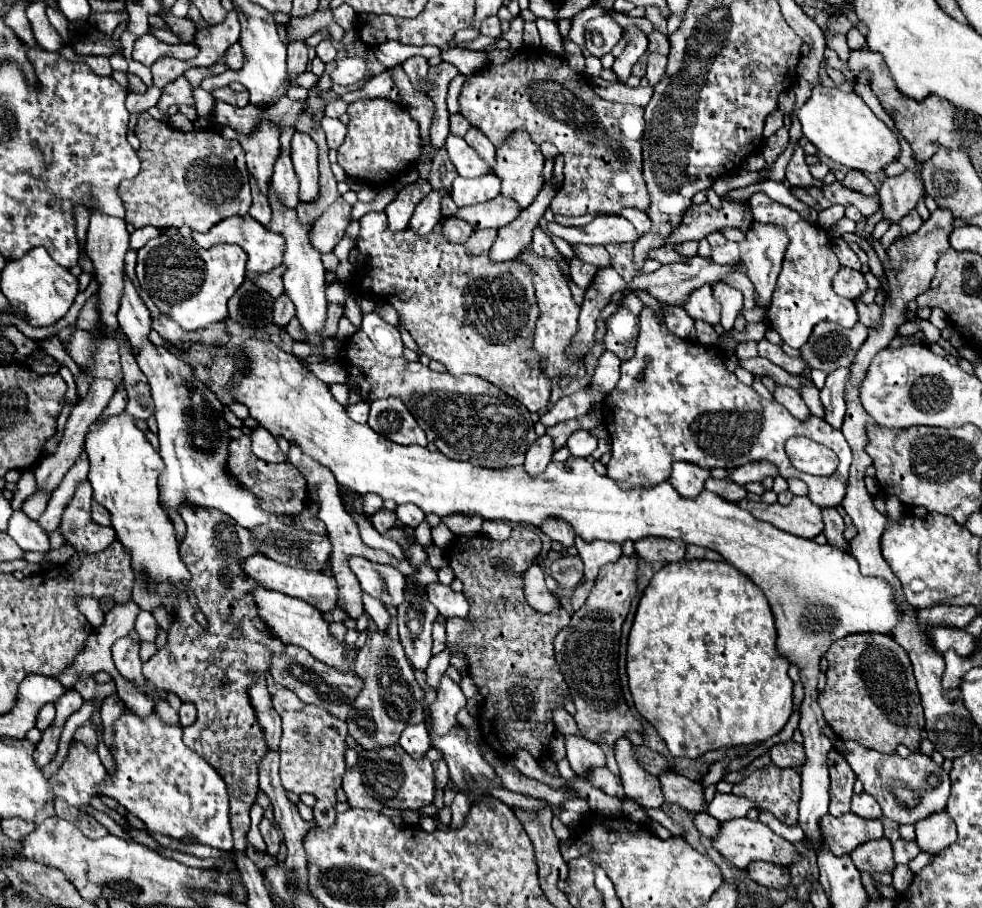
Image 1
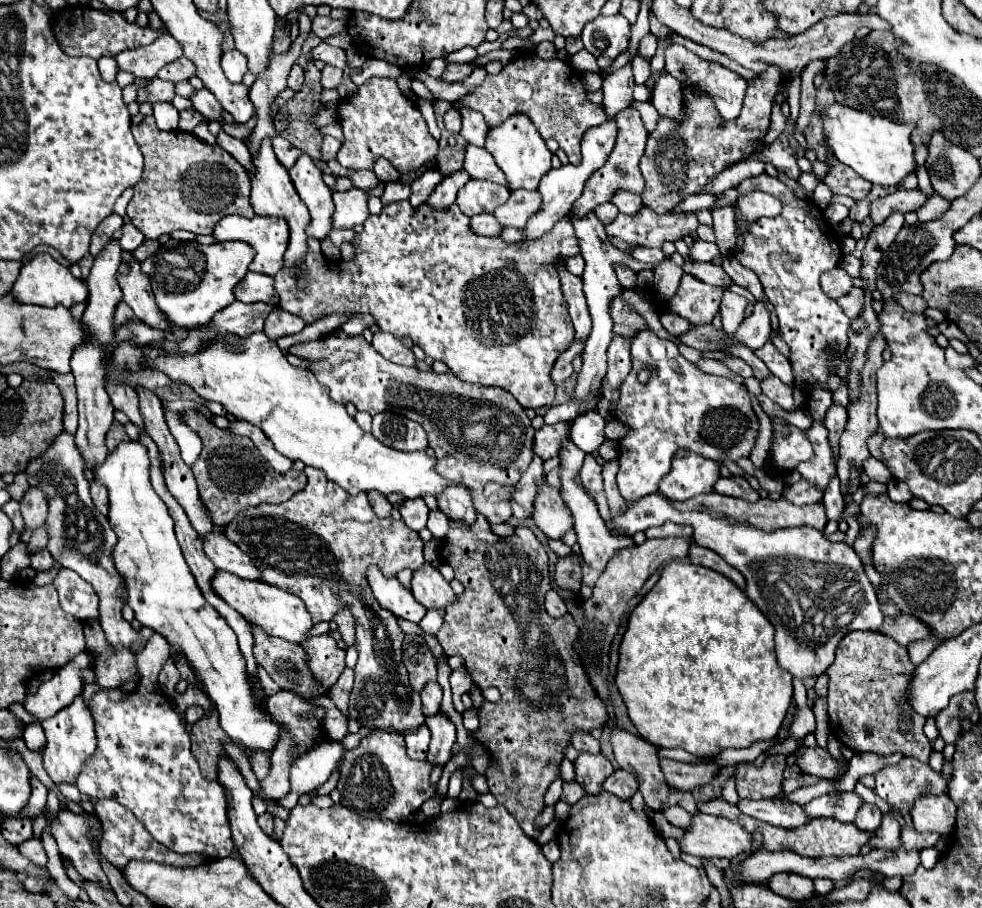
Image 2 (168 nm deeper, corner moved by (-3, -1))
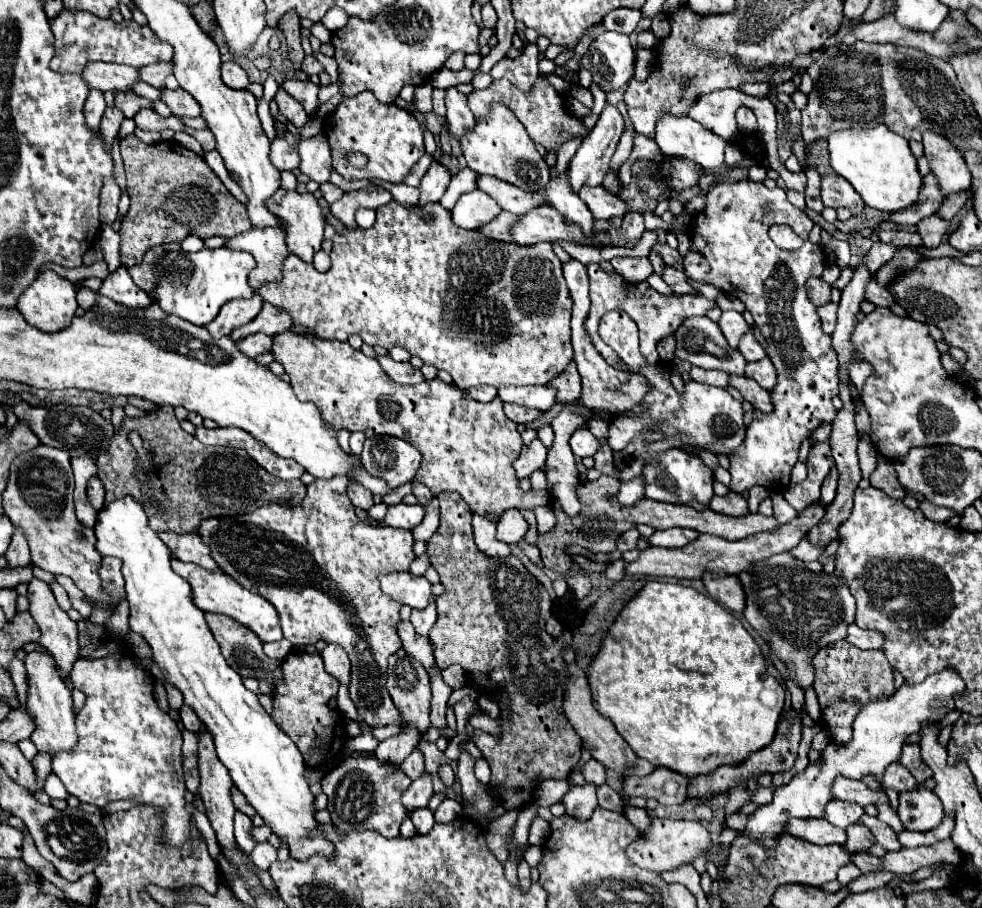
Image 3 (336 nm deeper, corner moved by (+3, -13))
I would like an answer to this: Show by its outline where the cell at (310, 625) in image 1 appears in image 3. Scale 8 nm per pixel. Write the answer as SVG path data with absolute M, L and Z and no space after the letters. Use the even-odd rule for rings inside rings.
M172 556L172 568L174 568L176 574L180 574L182 578L186 578L190 582L190 586L192 586L192 600L194 600L194 604L202 612L226 614L226 616L238 620L240 624L244 624L246 628L250 628L262 642L282 640L282 630L280 630L276 608L268 600L264 600L260 594L242 588L234 578L226 576L224 572L210 572L206 568L200 568L198 564L180 562L174 556Z

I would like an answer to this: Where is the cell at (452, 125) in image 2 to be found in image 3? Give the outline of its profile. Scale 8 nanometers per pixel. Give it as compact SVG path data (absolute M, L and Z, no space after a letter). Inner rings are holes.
M428 112L428 114L424 114L424 126L432 134L440 134L440 130L444 126L444 118L438 116L438 114L434 114L434 112Z

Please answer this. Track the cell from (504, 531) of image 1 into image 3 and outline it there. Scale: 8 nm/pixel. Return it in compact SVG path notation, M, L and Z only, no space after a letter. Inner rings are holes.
M474 516L472 526L474 526L474 542L480 548L480 552L484 552L486 556L494 556L494 558L510 556L510 546L494 540L496 538L494 522L490 522L490 520L486 522L482 516Z

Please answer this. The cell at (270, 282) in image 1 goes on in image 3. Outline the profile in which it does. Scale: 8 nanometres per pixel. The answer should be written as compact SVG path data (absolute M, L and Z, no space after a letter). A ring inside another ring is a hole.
M254 294L248 300L230 300L220 308L218 316L210 324L206 324L204 328L216 340L222 336L230 336L230 332L234 332L234 328L254 320L254 316L260 312L260 308L262 308L260 294Z

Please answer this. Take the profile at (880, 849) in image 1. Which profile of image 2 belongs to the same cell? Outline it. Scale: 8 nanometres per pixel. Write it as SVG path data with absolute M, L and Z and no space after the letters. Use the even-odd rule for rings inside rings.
M884 816L880 828L876 830L876 836L870 840L870 846L872 850L876 848L888 848L888 850L894 850L900 846L900 824L890 818L890 816Z

